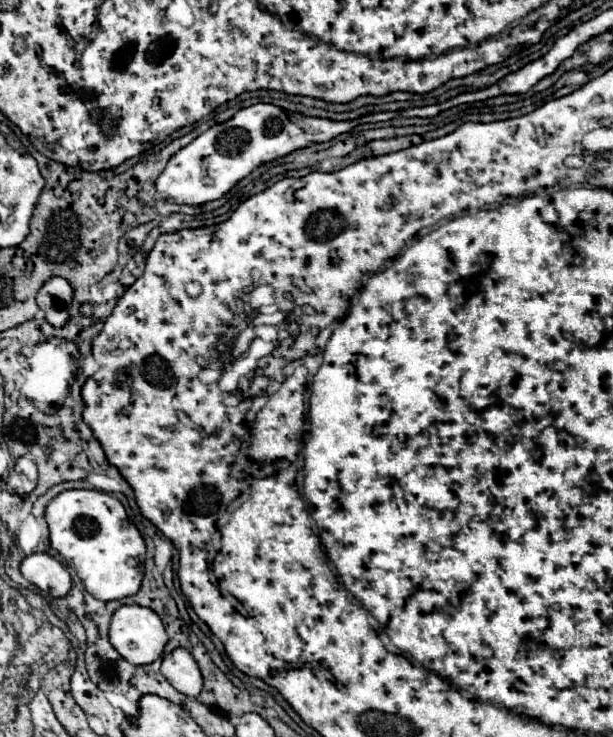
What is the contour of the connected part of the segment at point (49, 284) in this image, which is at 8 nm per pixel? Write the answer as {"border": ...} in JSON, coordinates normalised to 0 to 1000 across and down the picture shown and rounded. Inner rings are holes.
{"border":[[[90,374],[67,388],[60,399],[60,412],[73,423],[73,434],[83,442],[96,445],[109,437],[113,431],[109,418],[116,412],[116,402],[119,402],[119,393],[106,377]]]}

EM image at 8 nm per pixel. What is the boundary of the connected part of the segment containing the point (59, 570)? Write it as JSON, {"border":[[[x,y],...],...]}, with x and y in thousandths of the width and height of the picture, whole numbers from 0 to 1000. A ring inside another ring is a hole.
{"border":[[[57,749],[44,754],[34,763],[34,779],[70,806],[80,806],[86,811],[103,811],[116,801],[116,782],[109,771],[80,752]]]}

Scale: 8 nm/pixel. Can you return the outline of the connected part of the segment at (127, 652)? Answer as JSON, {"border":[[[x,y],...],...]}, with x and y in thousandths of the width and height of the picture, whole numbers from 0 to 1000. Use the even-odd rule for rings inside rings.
{"border":[[[220,820],[217,822],[197,822],[181,839],[178,871],[207,898],[246,901],[246,898],[263,893],[266,879],[272,874],[272,858],[269,858],[263,839],[246,825],[233,825],[233,822],[220,822]]]}

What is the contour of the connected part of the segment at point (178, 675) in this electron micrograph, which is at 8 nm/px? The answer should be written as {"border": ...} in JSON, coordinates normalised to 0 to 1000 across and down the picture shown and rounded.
{"border":[[[289,879],[279,887],[266,890],[263,915],[295,942],[302,942],[302,944],[325,944],[328,931],[331,931],[331,920],[328,920],[321,898],[315,896],[308,882]]]}

